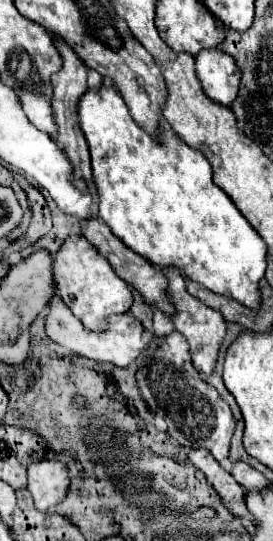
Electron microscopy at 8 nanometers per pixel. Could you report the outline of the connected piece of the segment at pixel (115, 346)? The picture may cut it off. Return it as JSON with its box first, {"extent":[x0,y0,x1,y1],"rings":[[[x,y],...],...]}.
{"extent":[46,295,148,367],"rings":[[[54,295],[54,299],[50,301],[50,313],[46,315],[46,333],[52,341],[56,341],[58,345],[70,349],[72,353],[78,353],[82,357],[88,357],[92,361],[98,363],[112,363],[116,367],[128,367],[130,363],[134,363],[142,353],[146,353],[148,345],[146,345],[146,335],[144,335],[144,327],[142,323],[132,317],[130,313],[124,315],[114,315],[110,319],[110,329],[104,333],[96,333],[90,331],[82,325],[82,321],[78,317],[74,317],[74,313],[64,305],[64,301],[60,297]]]}

